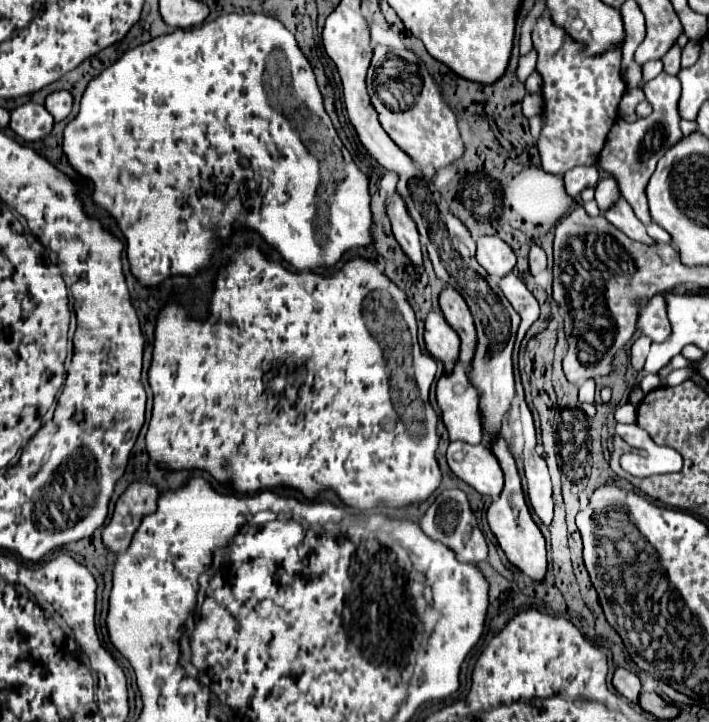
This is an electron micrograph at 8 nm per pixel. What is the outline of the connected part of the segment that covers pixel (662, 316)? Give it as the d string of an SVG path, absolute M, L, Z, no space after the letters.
M657 298L651 300L649 306L645 306L639 312L639 328L653 342L663 342L671 330L671 324L667 318L667 302Z

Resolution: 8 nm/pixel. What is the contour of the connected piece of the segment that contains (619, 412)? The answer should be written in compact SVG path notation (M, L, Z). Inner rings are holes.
M623 404L615 410L615 420L621 422L621 424L635 424L637 416L635 416L635 406L633 404Z

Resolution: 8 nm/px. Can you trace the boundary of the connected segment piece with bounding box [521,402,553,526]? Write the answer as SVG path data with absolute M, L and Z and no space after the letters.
M521 402L521 422L523 422L523 436L525 436L525 448L523 448L523 458L525 458L525 478L527 478L527 492L529 492L529 502L537 516L543 520L543 524L549 526L553 518L553 498L551 498L551 478L547 472L545 460L535 452L535 424L531 410L527 408L525 402Z

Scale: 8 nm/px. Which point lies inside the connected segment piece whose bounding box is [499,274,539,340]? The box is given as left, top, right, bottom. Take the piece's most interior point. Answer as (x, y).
(515, 291)

